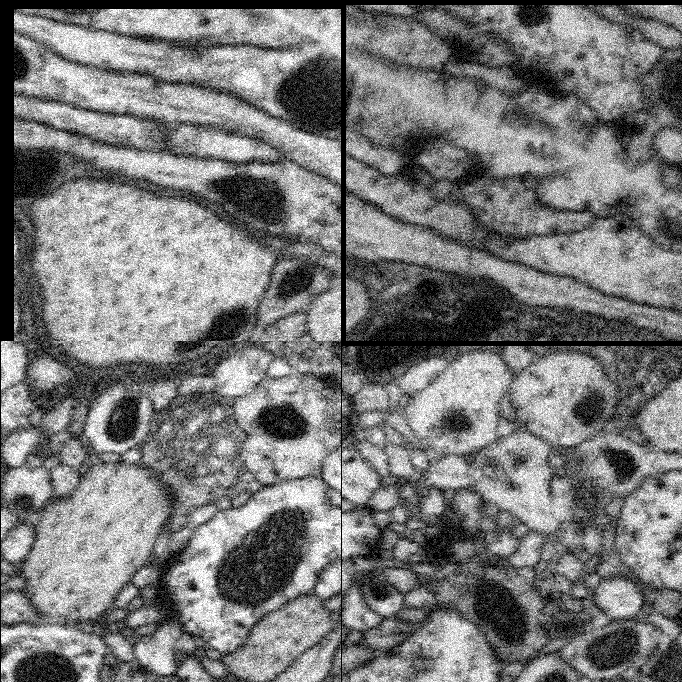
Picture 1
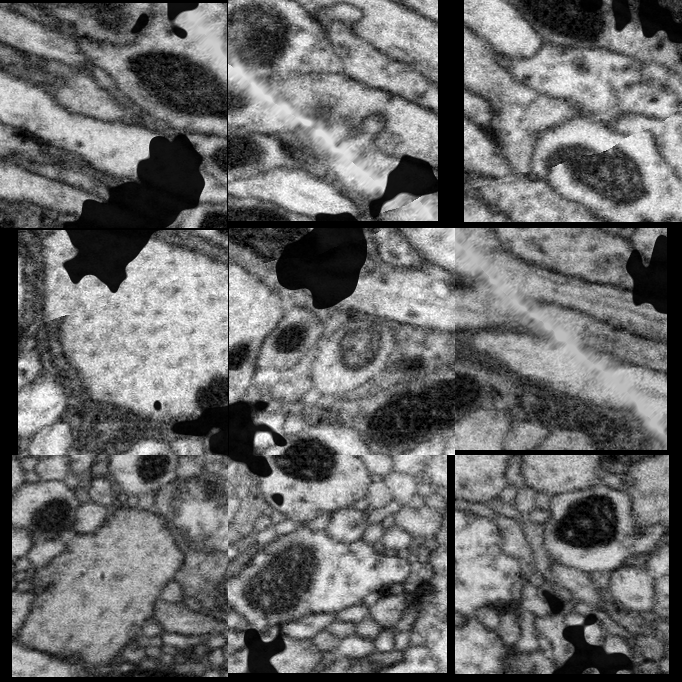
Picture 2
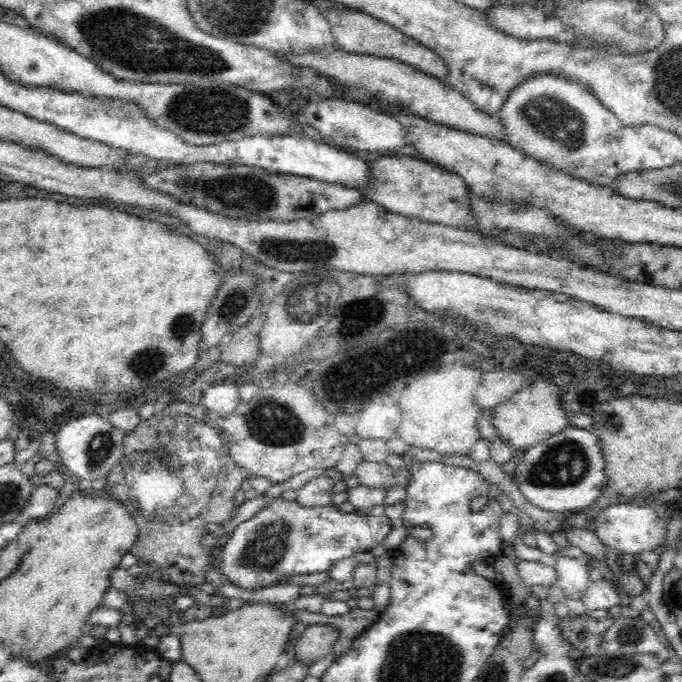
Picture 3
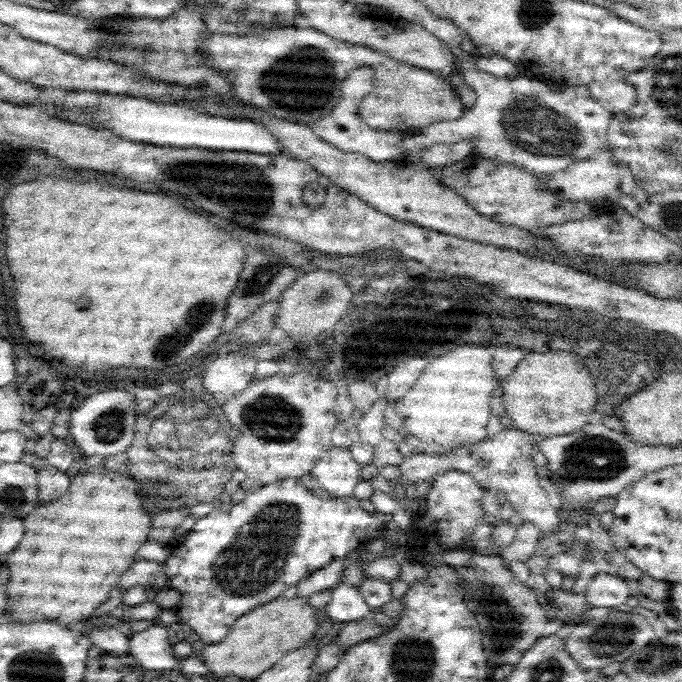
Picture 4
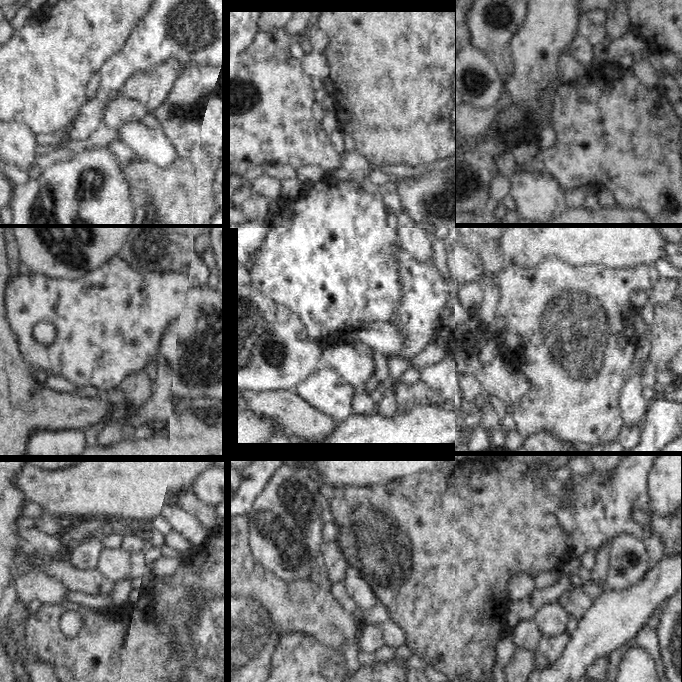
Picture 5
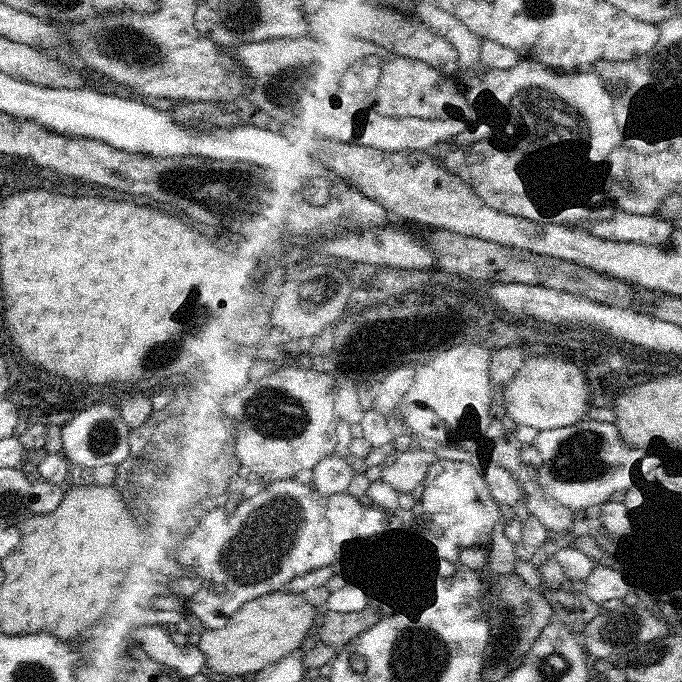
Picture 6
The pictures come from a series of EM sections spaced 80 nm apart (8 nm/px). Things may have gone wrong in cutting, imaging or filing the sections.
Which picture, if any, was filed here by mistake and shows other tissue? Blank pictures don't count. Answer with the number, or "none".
5

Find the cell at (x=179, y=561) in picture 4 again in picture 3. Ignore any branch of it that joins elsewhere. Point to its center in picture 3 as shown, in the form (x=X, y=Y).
(x=284, y=539)

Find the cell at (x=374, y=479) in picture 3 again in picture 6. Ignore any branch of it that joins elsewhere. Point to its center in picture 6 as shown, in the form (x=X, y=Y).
(x=408, y=472)

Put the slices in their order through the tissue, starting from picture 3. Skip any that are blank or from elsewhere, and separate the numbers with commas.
3, 2, 6, 4, 1

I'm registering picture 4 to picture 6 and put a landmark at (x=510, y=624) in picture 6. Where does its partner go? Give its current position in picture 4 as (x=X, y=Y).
(x=507, y=630)

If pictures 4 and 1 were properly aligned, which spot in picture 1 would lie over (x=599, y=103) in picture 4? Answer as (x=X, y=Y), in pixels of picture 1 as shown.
(x=595, y=103)

